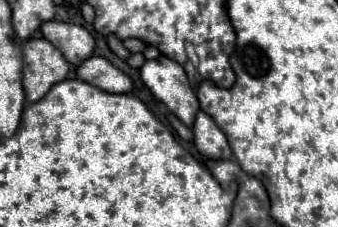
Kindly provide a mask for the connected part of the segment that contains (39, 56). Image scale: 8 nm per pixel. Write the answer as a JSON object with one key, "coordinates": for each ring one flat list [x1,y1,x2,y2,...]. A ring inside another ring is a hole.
{"coordinates":[[45,38,27,40,23,44,23,60,25,60,25,66,23,66,23,88,25,88,27,102,37,102,39,98,43,98,43,94,47,94,47,90,51,90,53,84,65,80,67,74,69,74,69,62]]}

